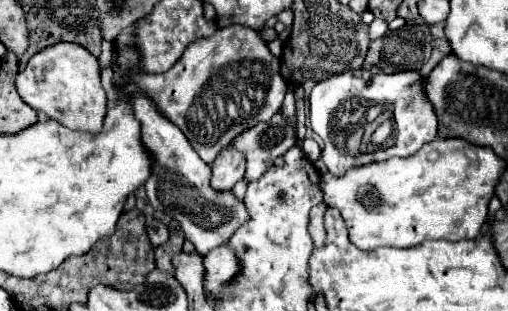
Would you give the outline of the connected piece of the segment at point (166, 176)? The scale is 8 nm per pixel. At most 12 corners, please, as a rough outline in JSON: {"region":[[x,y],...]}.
{"region":[[113,41],[113,85],[141,121],[155,211],[177,219],[205,255],[249,213],[209,185],[211,167],[145,93],[135,45]]}

